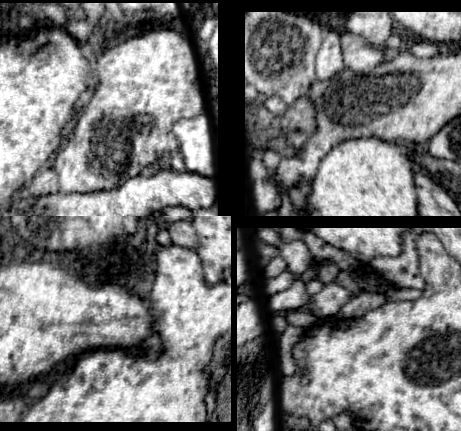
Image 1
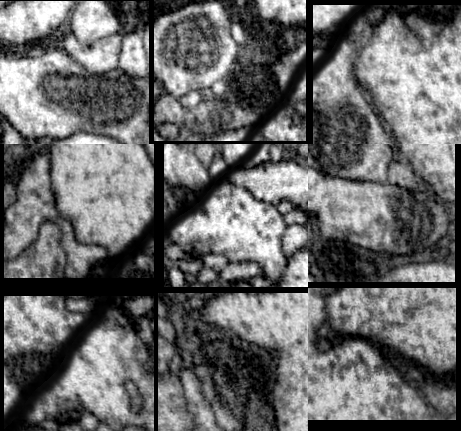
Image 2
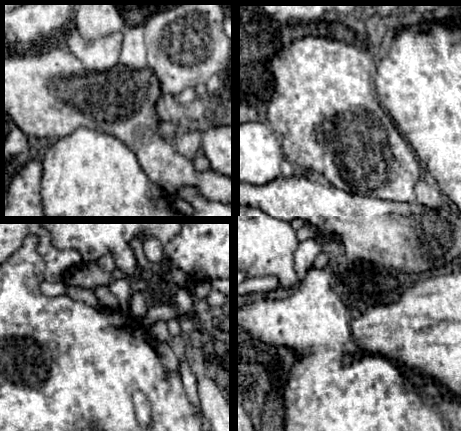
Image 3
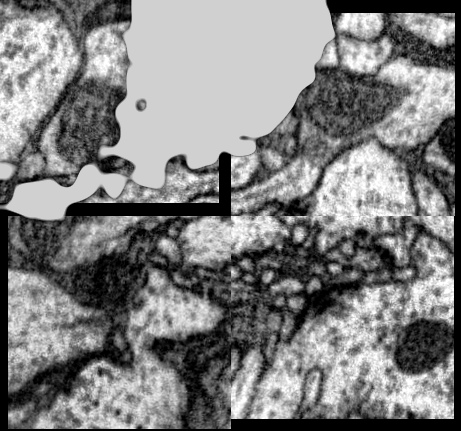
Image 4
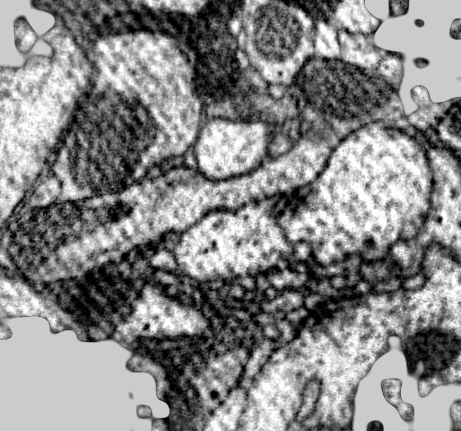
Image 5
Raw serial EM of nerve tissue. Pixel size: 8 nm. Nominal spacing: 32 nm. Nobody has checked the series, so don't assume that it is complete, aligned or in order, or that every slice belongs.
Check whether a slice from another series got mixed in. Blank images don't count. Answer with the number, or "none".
none

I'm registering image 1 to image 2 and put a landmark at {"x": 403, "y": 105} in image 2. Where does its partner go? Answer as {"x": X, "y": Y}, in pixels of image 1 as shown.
{"x": 52, "y": 108}

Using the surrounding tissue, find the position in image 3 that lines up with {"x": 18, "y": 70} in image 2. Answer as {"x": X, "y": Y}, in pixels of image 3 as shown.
{"x": 22, "y": 69}

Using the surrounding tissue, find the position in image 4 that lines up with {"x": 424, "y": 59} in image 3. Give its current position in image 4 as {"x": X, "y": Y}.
{"x": 32, "y": 34}

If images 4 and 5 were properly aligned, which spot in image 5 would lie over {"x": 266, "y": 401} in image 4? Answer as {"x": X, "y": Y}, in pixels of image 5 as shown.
{"x": 263, "y": 407}

